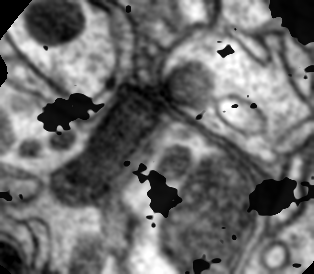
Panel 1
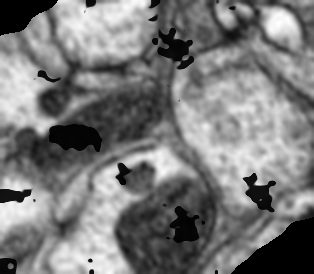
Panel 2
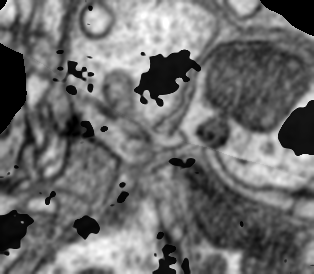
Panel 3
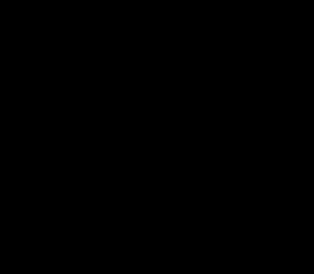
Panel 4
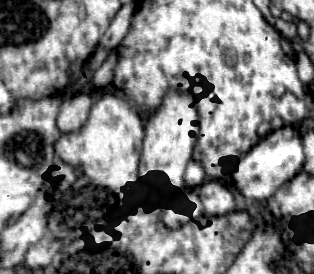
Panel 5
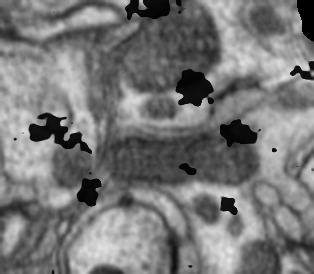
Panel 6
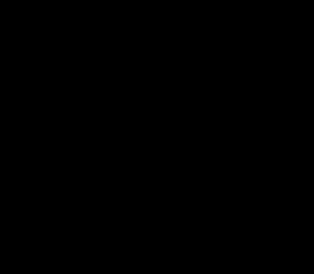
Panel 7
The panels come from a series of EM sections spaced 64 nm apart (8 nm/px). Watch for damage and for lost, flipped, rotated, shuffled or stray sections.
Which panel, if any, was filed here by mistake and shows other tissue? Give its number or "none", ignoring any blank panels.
5

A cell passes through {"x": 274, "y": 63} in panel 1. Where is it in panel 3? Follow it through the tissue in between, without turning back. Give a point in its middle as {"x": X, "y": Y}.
{"x": 158, "y": 33}

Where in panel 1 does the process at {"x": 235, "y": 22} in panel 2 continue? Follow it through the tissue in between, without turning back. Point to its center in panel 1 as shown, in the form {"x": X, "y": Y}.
{"x": 191, "y": 12}

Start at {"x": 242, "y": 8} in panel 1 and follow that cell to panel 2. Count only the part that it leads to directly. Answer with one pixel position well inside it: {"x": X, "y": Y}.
{"x": 307, "y": 72}

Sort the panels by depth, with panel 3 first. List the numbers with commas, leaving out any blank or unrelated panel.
3, 2, 6, 1

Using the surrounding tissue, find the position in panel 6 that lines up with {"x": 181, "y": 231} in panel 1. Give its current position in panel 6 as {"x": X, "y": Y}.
{"x": 190, "y": 61}

